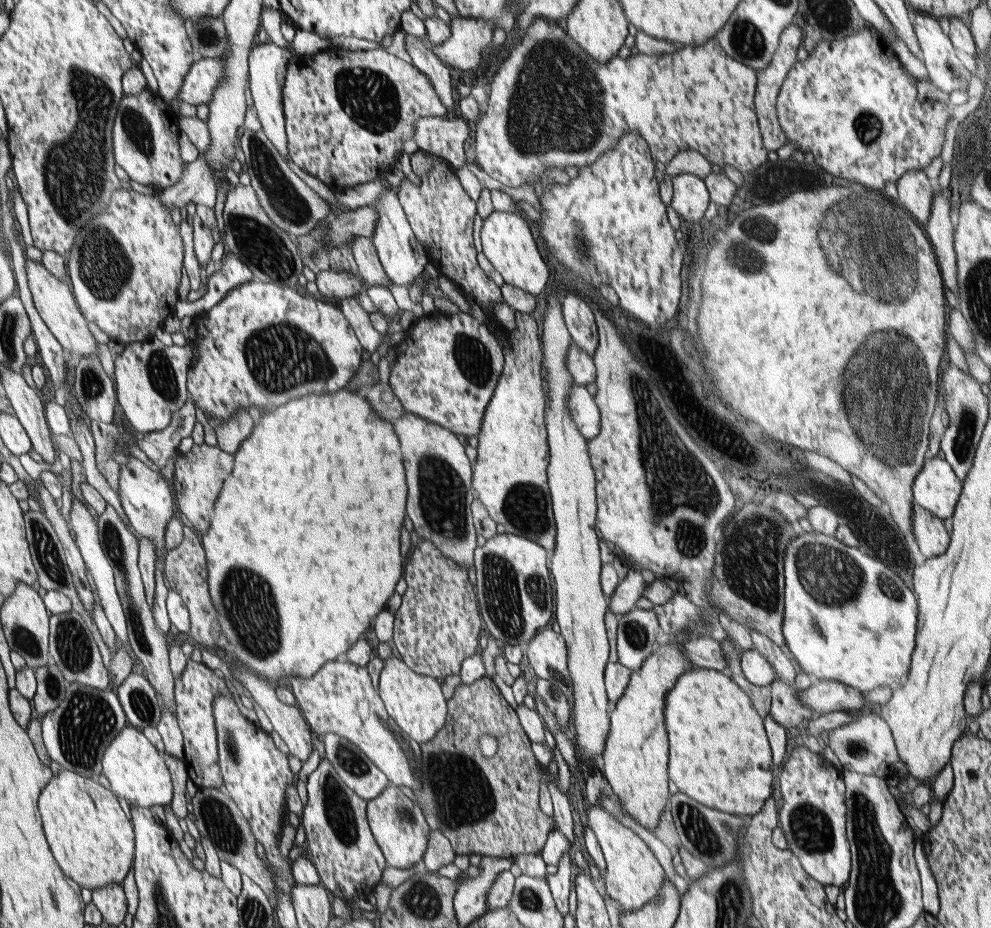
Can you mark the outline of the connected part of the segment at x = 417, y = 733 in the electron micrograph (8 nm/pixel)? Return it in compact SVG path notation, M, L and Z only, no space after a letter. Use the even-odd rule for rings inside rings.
M389 656L383 660L383 670L379 672L377 688L381 692L385 708L389 710L389 716L393 716L393 720L397 720L403 732L409 734L415 742L427 742L443 728L449 708L445 708L445 698L441 696L439 684L431 676L417 674L403 660Z

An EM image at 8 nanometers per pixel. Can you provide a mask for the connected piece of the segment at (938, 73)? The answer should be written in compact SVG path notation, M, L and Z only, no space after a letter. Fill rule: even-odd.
M911 14L911 24L919 40L919 58L923 60L927 78L943 92L967 90L973 74L957 60L953 44L949 36L943 34L939 20L929 14Z

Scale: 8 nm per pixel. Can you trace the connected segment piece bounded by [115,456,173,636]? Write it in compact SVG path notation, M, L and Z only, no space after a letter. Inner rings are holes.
M125 456L127 462L121 464L121 476L117 478L117 490L115 494L119 496L119 502L121 502L121 508L123 508L123 514L127 516L129 520L129 526L131 530L139 536L147 536L153 540L153 546L155 546L155 552L157 552L157 562L155 562L155 590L153 590L153 602L151 602L151 612L153 612L153 620L155 620L155 626L157 630L165 636L169 632L169 614L165 610L165 596L169 592L169 588L165 588L163 580L161 580L161 572L163 572L163 558L159 560L159 550L163 548L163 534L165 534L165 526L167 522L171 520L171 512L173 512L173 504L171 504L171 498L169 498L169 490L165 486L165 482L155 474L151 472L145 464L141 464L137 458L133 456Z

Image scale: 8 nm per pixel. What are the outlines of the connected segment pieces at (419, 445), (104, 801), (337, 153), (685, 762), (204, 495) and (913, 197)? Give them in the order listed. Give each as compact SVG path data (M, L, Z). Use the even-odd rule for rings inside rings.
M405 410L391 424L401 444L401 460L405 460L405 484L409 484L409 504L405 504L407 518L411 518L413 528L421 538L433 540L445 556L453 556L459 564L471 566L475 530L469 506L471 500L475 500L475 490L471 486L473 466L469 464L463 446L451 430L435 422L425 422L425 418L417 418L417 414Z
M57 770L53 780L41 788L41 796L37 796L37 814L41 814L47 844L69 880L89 892L107 884L123 884L135 852L135 834L115 796L99 786L95 778Z
M327 48L307 56L291 54L289 66L285 68L285 86L281 90L289 160L321 180L331 192L377 180L391 170L389 166L393 164L393 156L399 154L401 142L413 136L415 118L443 118L445 114L447 106L437 98L439 94L427 78L429 76L421 74L421 70L379 48L355 52Z
M693 668L681 674L665 696L665 728L669 738L667 778L675 784L677 792L705 804L705 808L743 818L757 814L771 798L775 766L763 718L755 712L751 698L731 678L707 668Z
M193 444L191 450L185 454L179 452L179 460L175 462L175 474L173 474L173 486L175 486L175 496L179 510L183 516L193 524L197 532L205 532L209 528L209 518L213 516L213 504L217 496L221 494L225 478L233 472L235 460L231 454L223 452L219 446L207 446L203 444Z
M923 170L917 172L905 172L897 182L897 202L907 210L907 214L913 216L913 222L919 228L925 228L931 204L933 204L933 188L929 186L929 180L925 178Z

